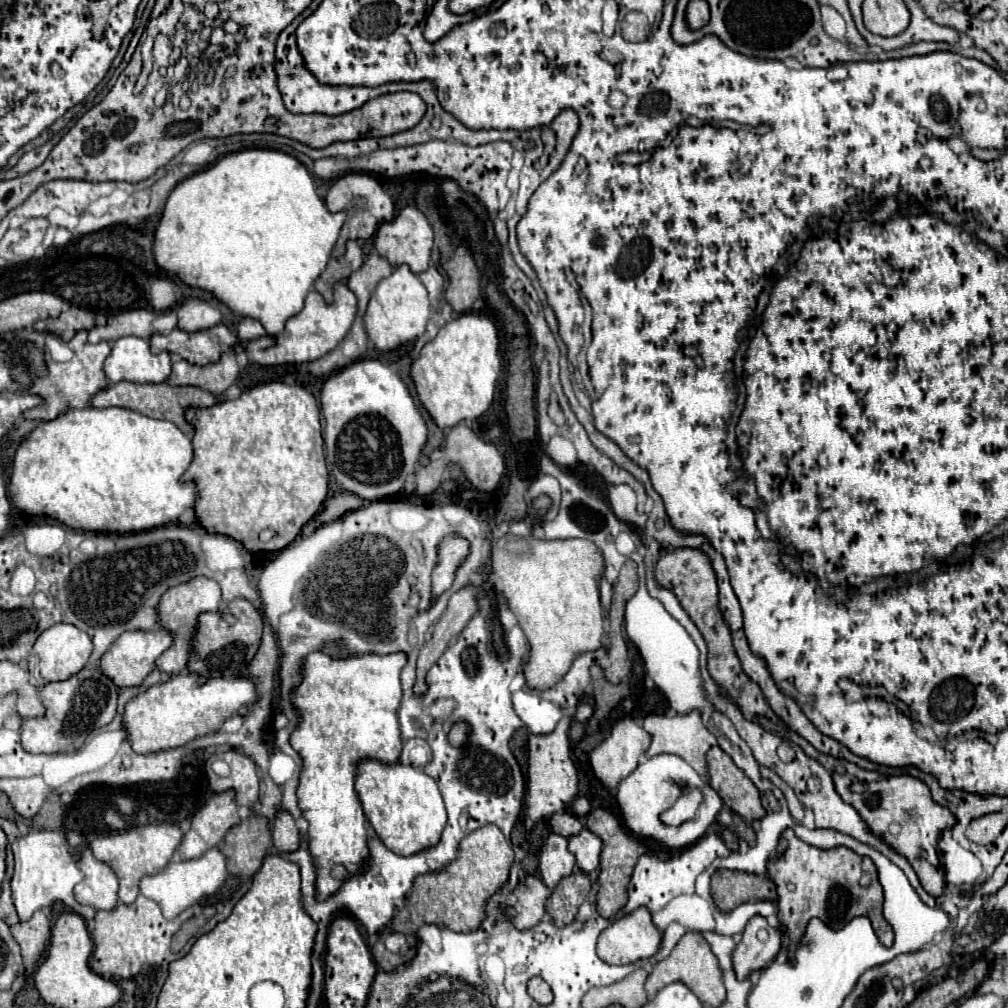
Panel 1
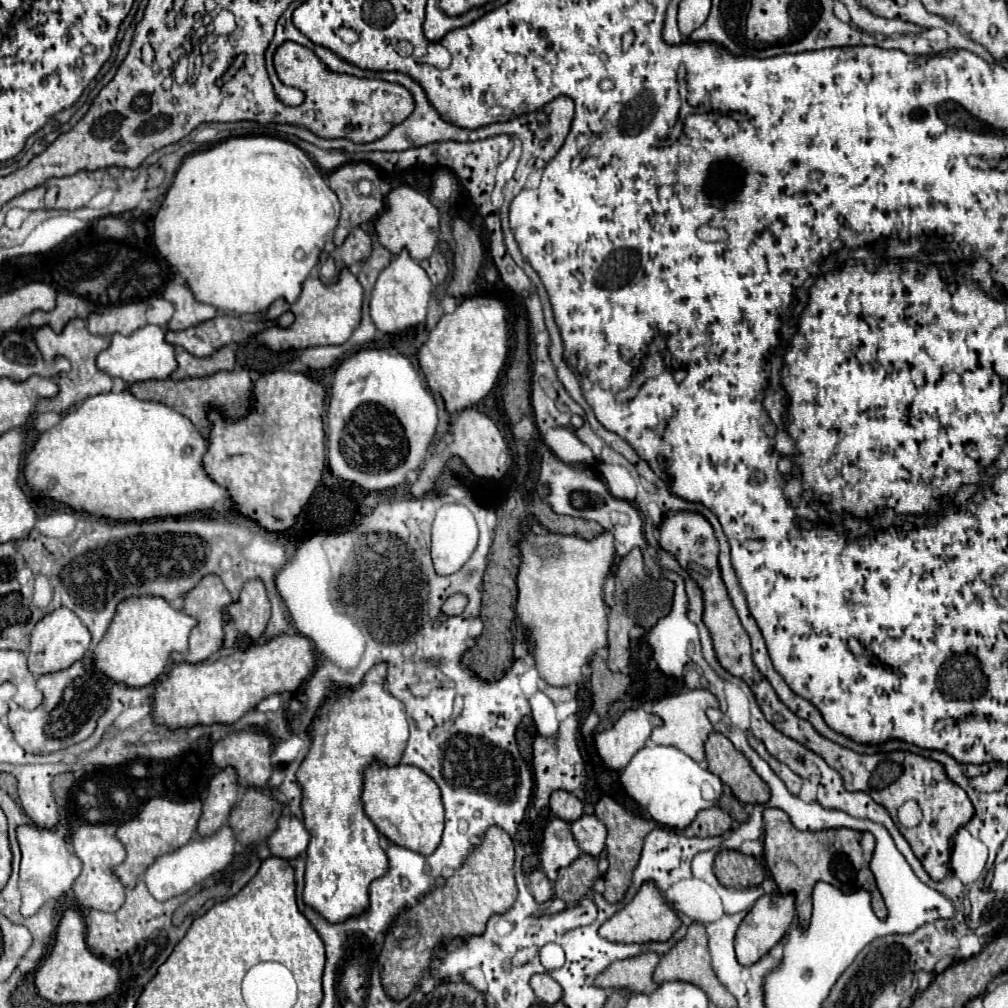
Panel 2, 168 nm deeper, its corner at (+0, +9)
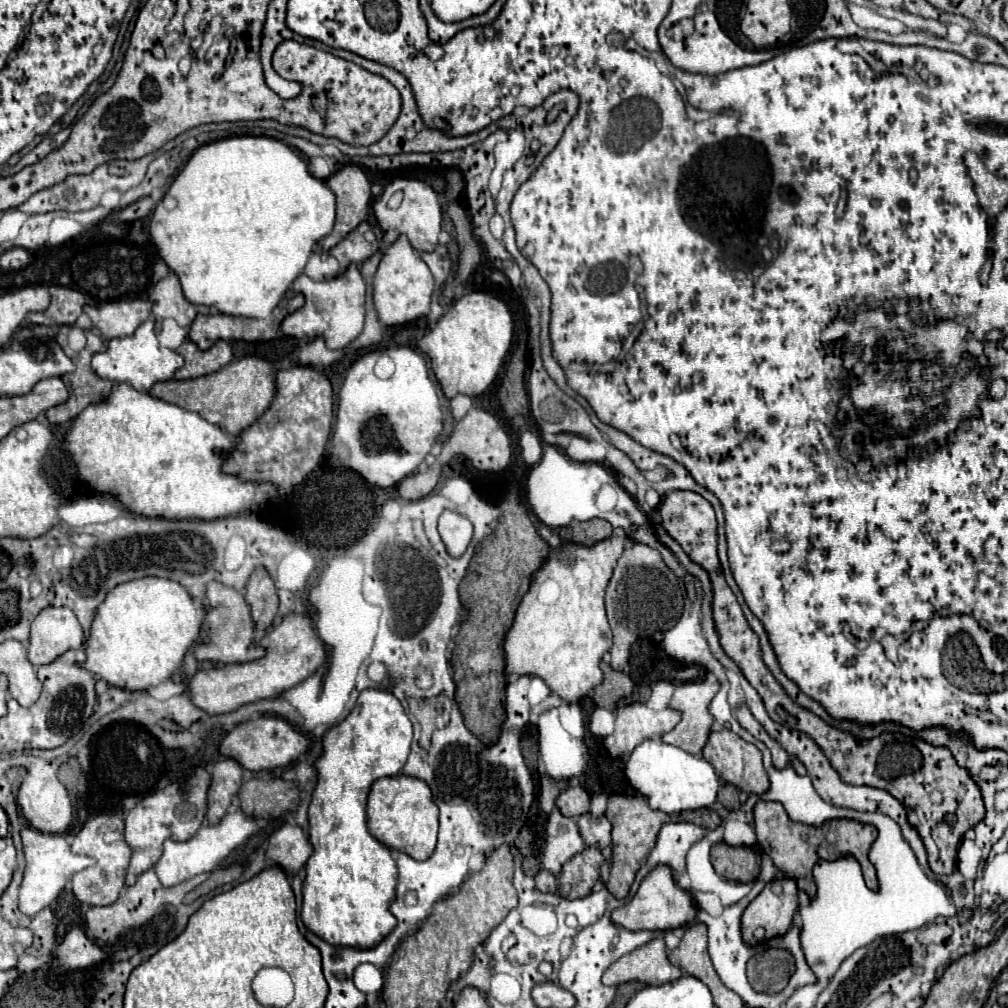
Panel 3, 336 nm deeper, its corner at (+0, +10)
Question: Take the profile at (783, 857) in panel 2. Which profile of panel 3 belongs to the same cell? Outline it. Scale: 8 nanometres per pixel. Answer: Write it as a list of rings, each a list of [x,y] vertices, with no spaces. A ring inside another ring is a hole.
[[[760,800],[754,806],[754,830],[758,836],[760,846],[772,862],[784,872],[784,876],[792,876],[798,882],[800,890],[806,890],[810,896],[814,896],[812,888],[812,866],[818,862],[818,858],[824,860],[836,860],[846,854],[854,854],[856,860],[862,864],[862,870],[868,880],[874,880],[874,866],[868,860],[868,850],[874,842],[874,826],[872,824],[862,824],[856,820],[828,820],[822,826],[806,826],[800,822],[792,822],[780,802],[764,802]]]

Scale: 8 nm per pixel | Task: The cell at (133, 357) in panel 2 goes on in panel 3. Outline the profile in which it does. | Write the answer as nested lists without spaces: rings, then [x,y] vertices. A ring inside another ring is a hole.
[[[154,320],[142,322],[132,336],[110,340],[106,352],[94,354],[94,358],[92,358],[92,370],[100,378],[116,382],[116,384],[128,382],[140,392],[148,392],[156,382],[172,380],[174,372],[182,366],[184,366],[184,358],[178,352],[174,352],[170,348],[162,348],[158,344],[158,338],[154,332]]]

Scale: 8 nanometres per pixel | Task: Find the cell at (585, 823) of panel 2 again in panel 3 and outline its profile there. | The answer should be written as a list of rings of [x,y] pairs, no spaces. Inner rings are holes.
[[[582,814],[578,818],[578,826],[580,826],[580,834],[584,838],[584,842],[588,846],[598,846],[598,848],[606,848],[610,844],[610,822],[608,818],[602,816],[594,816],[594,814]]]

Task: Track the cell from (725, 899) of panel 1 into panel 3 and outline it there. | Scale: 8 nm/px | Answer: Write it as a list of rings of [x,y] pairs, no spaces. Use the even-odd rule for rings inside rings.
[[[718,842],[710,850],[712,866],[716,874],[736,882],[752,882],[758,878],[758,860],[752,848],[748,846],[728,846],[726,842]]]

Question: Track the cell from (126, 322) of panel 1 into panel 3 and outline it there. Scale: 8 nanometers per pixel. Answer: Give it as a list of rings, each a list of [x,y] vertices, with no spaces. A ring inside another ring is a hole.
[[[128,300],[128,302],[108,302],[100,308],[84,306],[84,312],[92,318],[92,324],[106,340],[132,336],[132,332],[150,318],[150,300]]]

